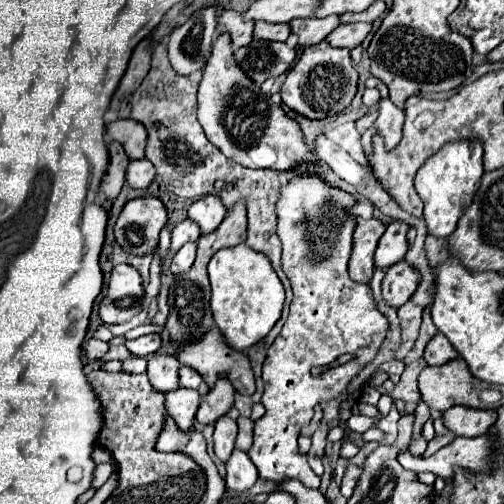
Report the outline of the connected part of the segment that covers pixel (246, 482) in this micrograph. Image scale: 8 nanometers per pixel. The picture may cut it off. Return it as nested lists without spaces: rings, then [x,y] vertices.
[[[235,448],[231,458],[227,460],[227,478],[225,478],[227,488],[237,492],[247,492],[249,488],[253,488],[257,480],[259,480],[259,474],[249,454]]]

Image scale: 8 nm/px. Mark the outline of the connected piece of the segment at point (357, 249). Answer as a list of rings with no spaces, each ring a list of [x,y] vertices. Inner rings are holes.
[[[357,218],[357,230],[355,230],[355,246],[351,252],[349,262],[349,274],[355,282],[369,284],[373,278],[375,266],[373,266],[373,254],[379,244],[379,238],[385,232],[385,224],[377,218]]]

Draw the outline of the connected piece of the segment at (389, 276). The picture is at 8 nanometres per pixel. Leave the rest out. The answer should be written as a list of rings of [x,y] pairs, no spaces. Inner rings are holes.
[[[405,260],[391,266],[381,282],[383,300],[393,308],[403,306],[409,300],[409,296],[415,292],[417,282],[419,282],[419,274]]]

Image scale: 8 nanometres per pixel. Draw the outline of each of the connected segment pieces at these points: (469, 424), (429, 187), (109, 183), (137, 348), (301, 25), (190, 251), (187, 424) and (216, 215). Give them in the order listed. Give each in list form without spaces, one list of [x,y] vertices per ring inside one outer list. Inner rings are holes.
[[[453,406],[443,414],[443,424],[457,436],[483,436],[495,424],[497,412],[495,410],[479,410],[469,406]]]
[[[461,140],[443,146],[435,156],[423,164],[415,176],[415,190],[421,196],[425,210],[423,218],[427,222],[429,234],[437,238],[449,238],[463,216],[463,210],[471,204],[475,192],[479,190],[479,182],[483,176],[483,148],[477,140]]]
[[[109,142],[109,154],[111,154],[111,162],[107,168],[107,178],[103,178],[101,182],[101,192],[107,198],[115,198],[125,184],[125,170],[129,166],[129,158],[123,146],[119,146],[119,142]]]
[[[153,332],[153,334],[147,334],[147,336],[139,336],[135,340],[129,340],[127,348],[137,356],[149,356],[149,354],[153,354],[161,348],[161,334]]]
[[[327,16],[327,18],[305,18],[305,20],[295,20],[291,22],[293,34],[299,36],[301,46],[313,46],[323,42],[337,26],[339,26],[339,16]]]
[[[189,242],[185,244],[171,260],[171,272],[173,274],[183,274],[187,270],[191,270],[193,262],[195,262],[195,250],[197,250],[197,244],[195,242]]]
[[[177,388],[167,394],[165,402],[167,402],[167,414],[177,422],[177,426],[183,430],[191,430],[201,402],[199,392],[189,388]]]
[[[203,196],[203,198],[195,200],[189,208],[189,218],[199,224],[203,236],[215,232],[219,228],[219,224],[223,222],[225,214],[227,214],[225,206],[215,196]]]

